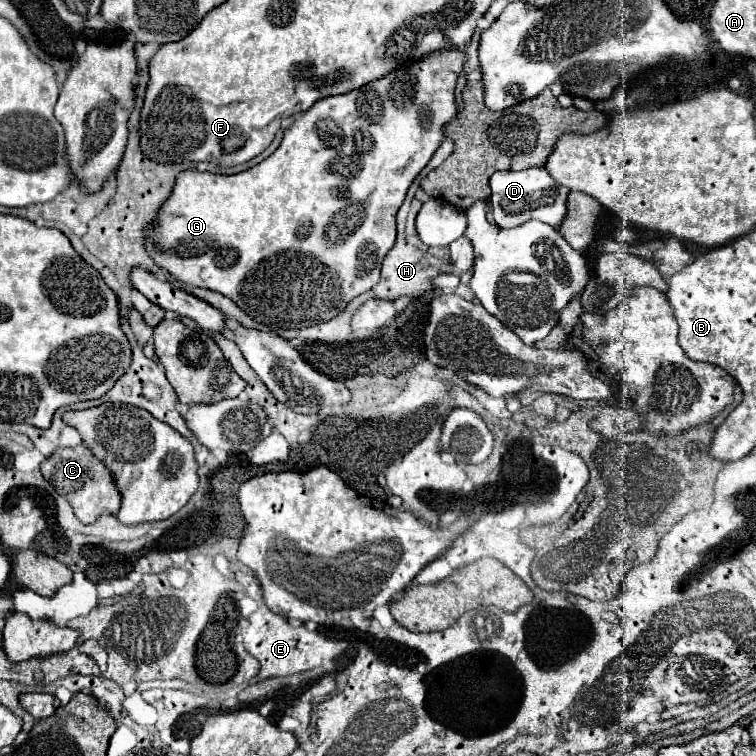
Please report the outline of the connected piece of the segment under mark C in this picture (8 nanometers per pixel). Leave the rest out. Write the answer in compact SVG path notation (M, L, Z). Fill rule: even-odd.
M80 445L74 449L58 449L40 465L40 471L44 479L72 505L76 517L82 523L94 523L104 513L110 515L118 513L120 499L118 499L118 489L110 479L110 471L106 471L106 467L90 455L88 447Z

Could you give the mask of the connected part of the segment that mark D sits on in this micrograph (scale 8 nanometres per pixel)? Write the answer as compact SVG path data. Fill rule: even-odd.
M544 165L528 167L522 171L498 171L490 177L490 189L492 189L490 197L492 213L500 227L516 227L518 223L524 223L528 219L538 219L542 223L556 227L566 217L568 189L556 183L548 175Z

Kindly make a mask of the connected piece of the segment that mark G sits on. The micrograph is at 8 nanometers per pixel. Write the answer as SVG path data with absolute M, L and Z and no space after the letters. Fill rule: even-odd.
M442 49L434 51L430 55L424 55L422 59L416 59L414 63L408 63L404 67L398 67L396 71L360 87L344 95L326 97L314 103L312 109L298 115L292 127L284 131L284 139L280 147L262 163L256 167L242 171L238 175L212 175L212 173L200 173L194 169L182 171L176 177L174 191L170 197L162 203L158 209L158 215L152 221L152 227L146 229L144 245L148 255L154 259L154 263L162 269L166 269L174 279L182 281L188 287L204 287L216 293L222 293L224 297L232 299L246 315L250 315L254 321L264 323L272 329L302 329L310 327L322 321L328 321L342 313L346 305L362 295L368 293L380 279L380 267L386 257L386 253L392 249L396 241L396 213L400 205L404 203L406 191L416 179L416 175L428 165L440 143L444 141L444 127L456 117L456 101L454 101L454 87L456 81L466 65L468 55L462 49Z

